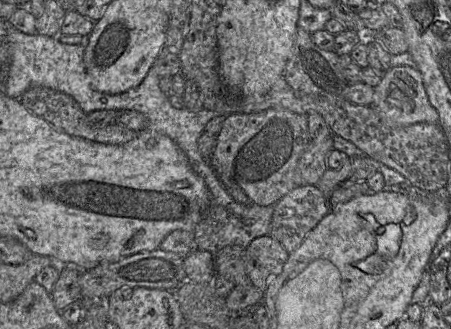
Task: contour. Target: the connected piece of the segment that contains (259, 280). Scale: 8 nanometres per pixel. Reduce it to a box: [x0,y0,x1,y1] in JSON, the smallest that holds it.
[245,236,289,292]

